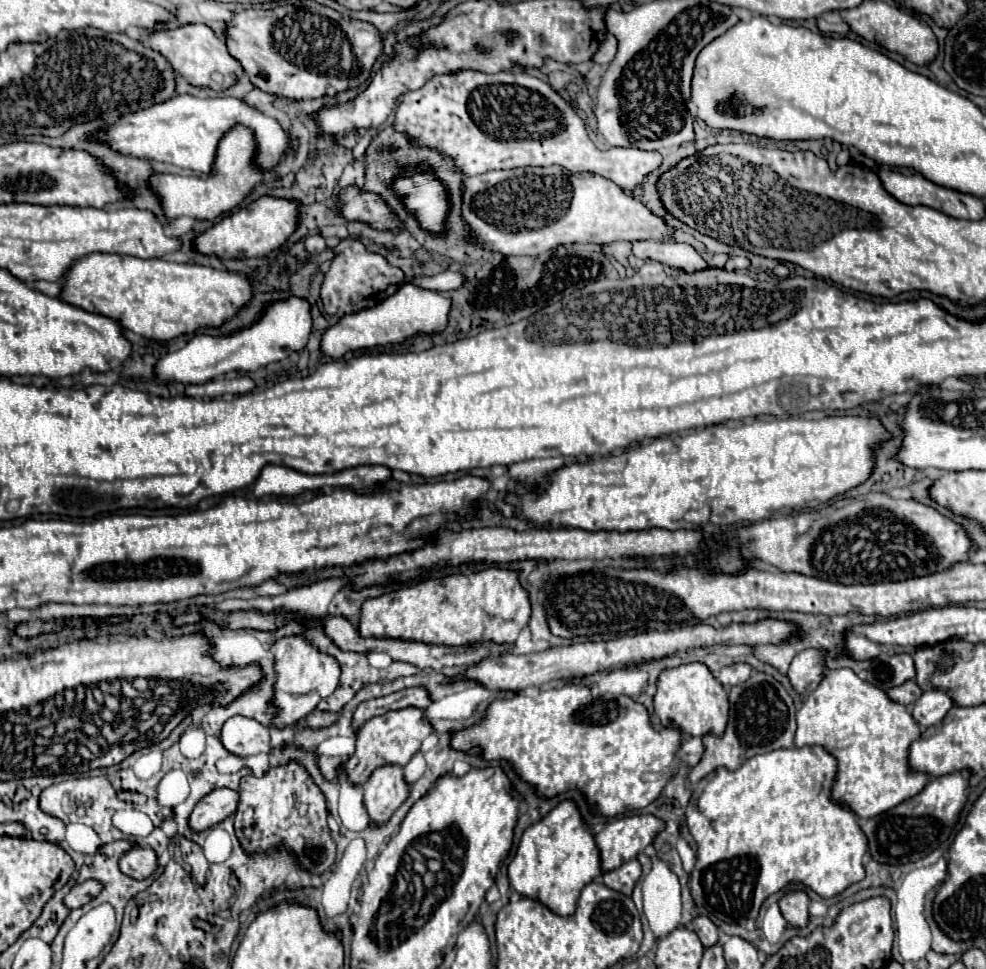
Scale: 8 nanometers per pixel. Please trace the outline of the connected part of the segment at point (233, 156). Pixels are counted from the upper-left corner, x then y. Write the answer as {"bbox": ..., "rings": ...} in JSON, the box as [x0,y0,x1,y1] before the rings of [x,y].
{"bbox":[151,127,273,219],"rings":[[[233,127],[219,143],[215,167],[207,179],[199,179],[195,175],[177,175],[177,173],[159,173],[151,177],[151,187],[161,197],[161,207],[167,217],[177,219],[181,215],[189,215],[195,219],[215,219],[219,213],[231,211],[235,205],[241,203],[241,199],[263,181],[273,179],[271,175],[261,173],[253,165],[255,155],[255,141],[253,133],[247,127]]]}

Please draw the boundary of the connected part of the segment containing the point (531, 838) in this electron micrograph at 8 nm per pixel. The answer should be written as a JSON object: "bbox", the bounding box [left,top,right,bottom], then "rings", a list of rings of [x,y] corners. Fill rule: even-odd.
{"bbox":[507,801,599,915],"rings":[[[571,801],[559,803],[541,821],[525,829],[517,853],[507,867],[509,885],[521,897],[547,905],[555,915],[573,915],[581,889],[599,877],[599,851],[591,831]]]}

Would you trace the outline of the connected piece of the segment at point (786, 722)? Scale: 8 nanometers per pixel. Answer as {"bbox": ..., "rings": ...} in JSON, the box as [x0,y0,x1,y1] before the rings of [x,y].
{"bbox":[689,673,797,785],"rings":[[[753,673],[745,683],[729,689],[729,703],[731,703],[729,725],[723,737],[715,737],[715,735],[703,737],[705,751],[701,761],[689,771],[689,785],[699,783],[705,775],[713,773],[717,767],[735,771],[753,755],[793,747],[797,709],[793,705],[793,699],[779,681],[775,681],[765,673]]]}

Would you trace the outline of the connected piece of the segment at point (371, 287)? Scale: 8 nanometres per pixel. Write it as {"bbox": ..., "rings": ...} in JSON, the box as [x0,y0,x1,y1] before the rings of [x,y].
{"bbox":[321,237,405,317],"rings":[[[347,237],[339,245],[335,245],[331,251],[333,251],[333,261],[321,285],[323,311],[329,317],[343,317],[359,309],[365,309],[369,305],[381,303],[405,283],[405,273],[399,267],[393,267],[379,253],[367,251],[359,239]]]}

